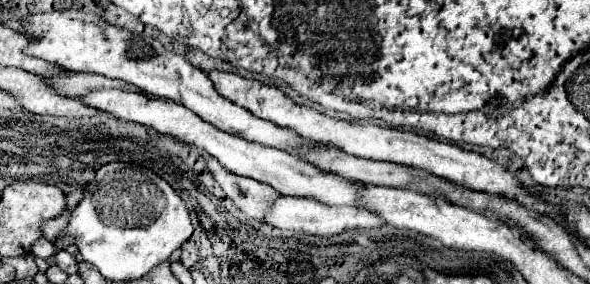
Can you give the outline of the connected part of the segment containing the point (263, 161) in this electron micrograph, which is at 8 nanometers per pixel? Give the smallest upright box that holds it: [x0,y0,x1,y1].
[41,71,359,205]

